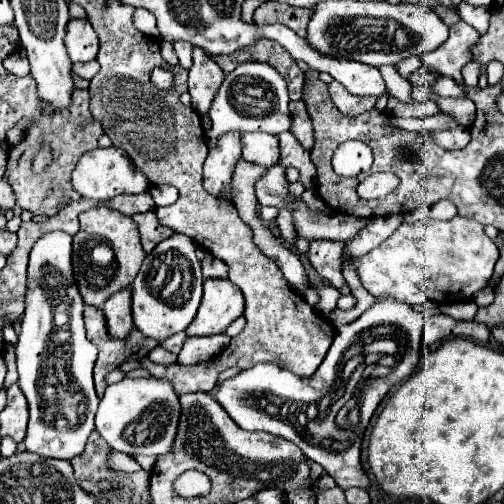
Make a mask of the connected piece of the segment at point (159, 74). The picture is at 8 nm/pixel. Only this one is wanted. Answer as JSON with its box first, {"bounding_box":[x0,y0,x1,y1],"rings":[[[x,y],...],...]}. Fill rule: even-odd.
{"bounding_box":[149,68,175,90],"rings":[[[153,68],[153,72],[149,74],[149,80],[159,90],[173,90],[173,86],[175,86],[173,74],[169,70],[165,70],[165,68]]]}

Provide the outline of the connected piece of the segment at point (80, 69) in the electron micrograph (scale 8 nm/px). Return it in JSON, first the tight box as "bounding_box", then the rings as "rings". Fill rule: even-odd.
{"bounding_box":[73,60,99,80],"rings":[[[91,60],[91,62],[85,62],[85,64],[73,64],[73,72],[81,78],[91,80],[99,72],[99,64],[97,64],[97,60]]]}

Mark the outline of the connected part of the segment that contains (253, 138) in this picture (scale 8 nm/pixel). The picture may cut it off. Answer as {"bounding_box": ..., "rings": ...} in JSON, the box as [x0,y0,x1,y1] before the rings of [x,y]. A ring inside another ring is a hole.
{"bounding_box":[241,132,279,166],"rings":[[[243,132],[241,134],[243,158],[261,166],[275,166],[279,160],[279,140],[273,134]]]}

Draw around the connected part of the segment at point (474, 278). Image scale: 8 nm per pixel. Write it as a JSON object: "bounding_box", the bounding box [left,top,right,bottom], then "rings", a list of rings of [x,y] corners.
{"bounding_box":[359,216,499,306],"rings":[[[455,216],[449,222],[425,220],[401,224],[391,238],[361,256],[359,278],[375,298],[393,298],[409,306],[425,300],[453,304],[473,298],[489,284],[497,258],[499,248],[485,236],[479,222],[463,216]]]}

